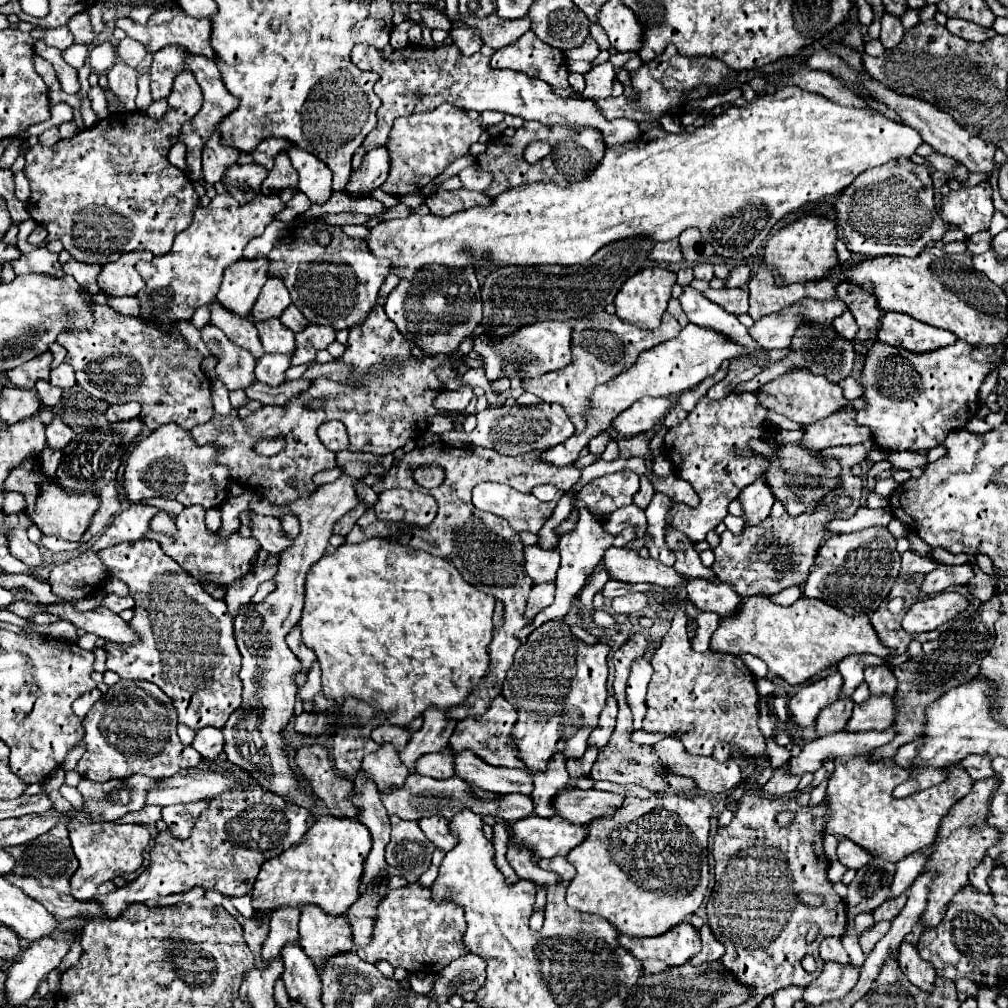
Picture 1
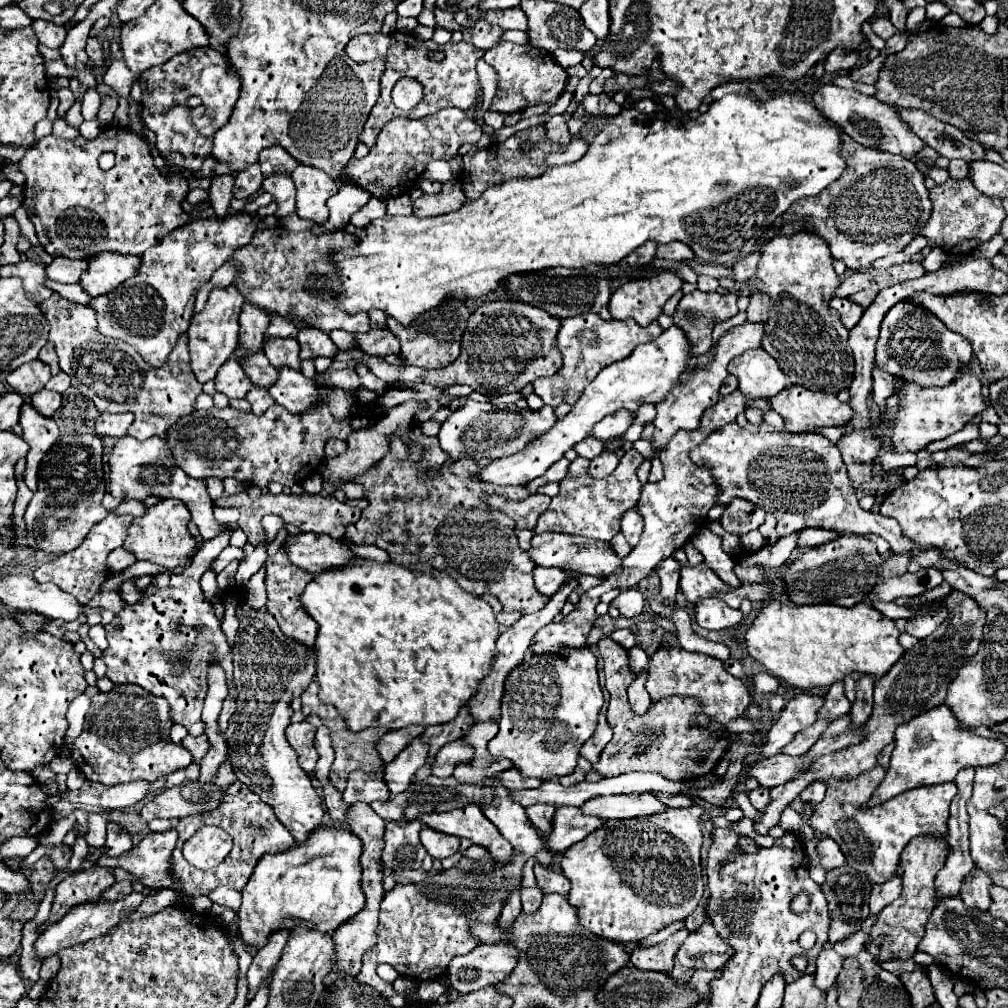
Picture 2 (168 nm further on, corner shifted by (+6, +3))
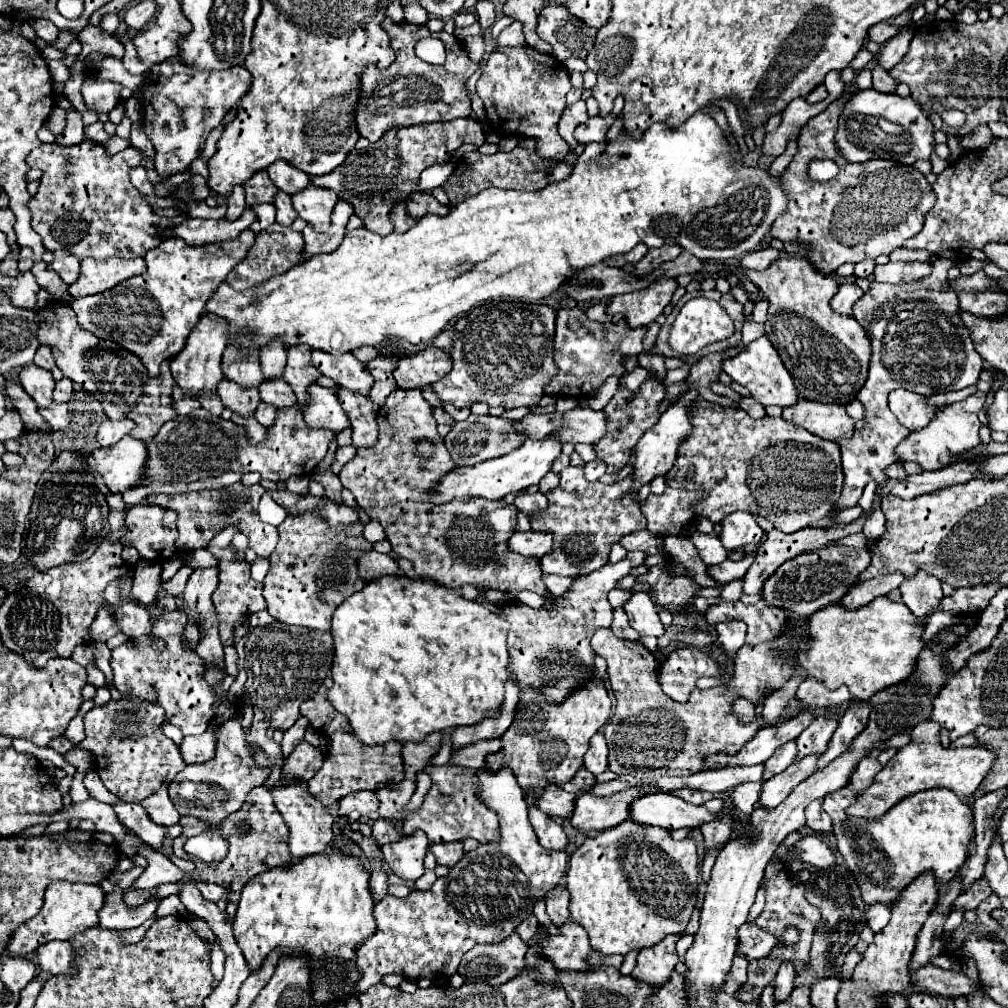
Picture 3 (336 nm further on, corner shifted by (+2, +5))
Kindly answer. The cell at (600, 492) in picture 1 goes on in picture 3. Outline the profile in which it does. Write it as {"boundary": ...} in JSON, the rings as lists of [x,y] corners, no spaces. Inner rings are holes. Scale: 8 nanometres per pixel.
{"boundary":[[[568,466],[560,472],[560,484],[546,492],[548,510],[530,518],[530,526],[536,532],[548,532],[554,536],[552,552],[540,558],[544,574],[556,576],[584,576],[608,564],[608,554],[612,544],[620,542],[626,534],[646,528],[646,518],[636,504],[636,492],[630,492],[634,486],[634,476],[626,476],[614,484],[588,482],[582,468]]]}

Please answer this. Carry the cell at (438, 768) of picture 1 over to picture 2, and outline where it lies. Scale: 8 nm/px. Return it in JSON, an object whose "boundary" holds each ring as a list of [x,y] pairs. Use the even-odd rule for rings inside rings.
{"boundary":[[[456,740],[444,748],[440,748],[440,752],[436,754],[436,760],[432,764],[432,774],[438,778],[448,778],[452,776],[452,770],[456,764],[460,762],[468,762],[472,760],[472,746],[464,744],[462,740]]]}

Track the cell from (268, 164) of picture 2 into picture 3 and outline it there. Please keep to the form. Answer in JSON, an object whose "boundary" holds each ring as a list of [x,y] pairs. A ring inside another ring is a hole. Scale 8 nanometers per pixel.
{"boundary":[[[274,162],[268,168],[268,176],[282,192],[286,192],[290,196],[304,190],[304,186],[308,186],[308,180],[310,180],[308,174],[304,174],[302,170],[294,168],[288,162]]]}

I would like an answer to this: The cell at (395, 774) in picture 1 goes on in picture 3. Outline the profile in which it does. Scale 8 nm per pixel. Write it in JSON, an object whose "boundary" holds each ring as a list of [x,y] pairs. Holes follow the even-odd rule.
{"boundary":[[[366,790],[366,792],[352,792],[348,796],[344,796],[338,804],[338,816],[348,816],[350,812],[358,812],[360,816],[368,816],[370,812],[378,810],[378,798],[374,792]]]}

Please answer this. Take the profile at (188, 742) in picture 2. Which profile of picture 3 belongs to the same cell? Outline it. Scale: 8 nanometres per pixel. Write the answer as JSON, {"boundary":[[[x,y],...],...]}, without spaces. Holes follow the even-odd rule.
{"boundary":[[[204,732],[200,736],[186,736],[180,754],[186,764],[202,764],[208,762],[216,752],[216,736],[212,732]]]}

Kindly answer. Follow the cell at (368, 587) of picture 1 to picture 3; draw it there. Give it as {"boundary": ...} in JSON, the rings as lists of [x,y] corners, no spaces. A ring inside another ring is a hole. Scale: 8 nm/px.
{"boundary":[[[382,576],[374,582],[368,582],[360,592],[346,598],[334,612],[334,618],[332,618],[332,636],[334,636],[334,646],[336,646],[336,654],[334,654],[334,662],[332,662],[334,686],[328,690],[328,700],[340,714],[344,714],[348,718],[354,734],[368,746],[386,744],[392,740],[422,742],[432,732],[444,732],[444,730],[452,730],[458,726],[478,724],[480,720],[484,720],[488,716],[496,716],[504,702],[504,682],[508,680],[508,670],[506,670],[508,668],[508,646],[506,646],[508,630],[510,630],[508,622],[502,620],[498,614],[494,614],[492,610],[488,610],[486,606],[482,606],[474,600],[460,598],[450,588],[436,586],[432,582],[410,580],[410,578]]]}

